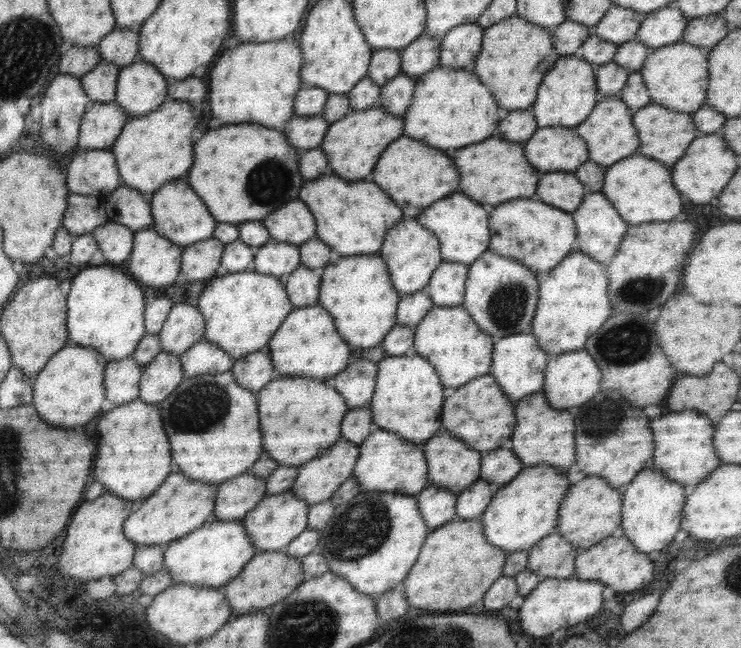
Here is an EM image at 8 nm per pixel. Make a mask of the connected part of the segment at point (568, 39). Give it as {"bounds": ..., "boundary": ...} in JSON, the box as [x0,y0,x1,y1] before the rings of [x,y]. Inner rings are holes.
{"bounds":[552,20,594,56],"boundary":[[[566,20],[553,28],[552,33],[555,51],[560,56],[574,56],[588,37],[594,34],[594,29]]]}

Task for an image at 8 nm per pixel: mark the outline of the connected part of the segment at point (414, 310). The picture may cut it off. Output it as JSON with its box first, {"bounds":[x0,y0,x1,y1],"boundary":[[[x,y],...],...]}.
{"bounds":[396,290,434,331],"boundary":[[[423,290],[409,295],[400,295],[396,311],[396,325],[414,331],[426,313],[434,306],[429,294]]]}

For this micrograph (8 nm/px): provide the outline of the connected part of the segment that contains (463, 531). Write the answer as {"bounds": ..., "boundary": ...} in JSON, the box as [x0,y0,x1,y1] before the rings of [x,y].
{"bounds":[404,518,508,612],"boundary":[[[480,518],[452,520],[430,531],[419,554],[404,580],[404,594],[412,608],[430,612],[462,610],[482,600],[492,582],[502,576],[508,555],[486,540]]]}

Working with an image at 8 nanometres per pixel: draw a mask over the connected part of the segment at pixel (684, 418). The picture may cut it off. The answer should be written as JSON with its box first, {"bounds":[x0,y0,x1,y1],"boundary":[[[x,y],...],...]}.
{"bounds":[650,410,722,491],"boundary":[[[695,410],[670,412],[668,416],[652,420],[650,424],[655,450],[650,465],[662,471],[671,481],[681,484],[687,491],[696,488],[722,464],[712,446],[714,426],[706,415],[702,416]]]}

